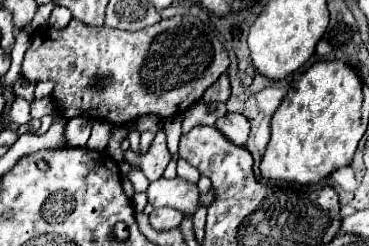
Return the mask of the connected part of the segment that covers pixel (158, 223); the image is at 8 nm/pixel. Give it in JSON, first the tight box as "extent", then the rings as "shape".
{"extent":[150,208,184,230],"shape":[[[154,208],[150,214],[150,224],[154,230],[170,230],[178,228],[184,214],[174,208]]]}

